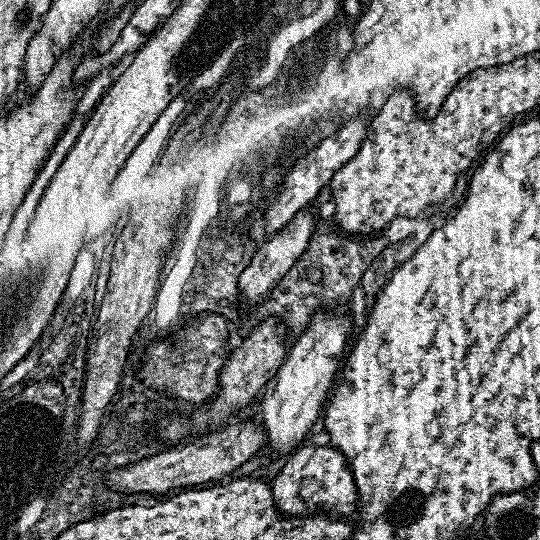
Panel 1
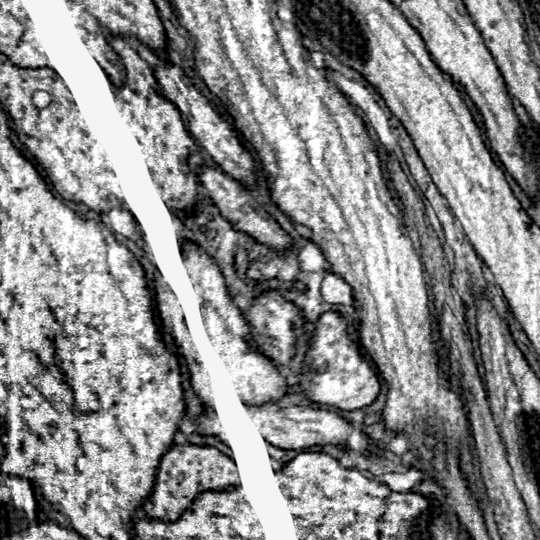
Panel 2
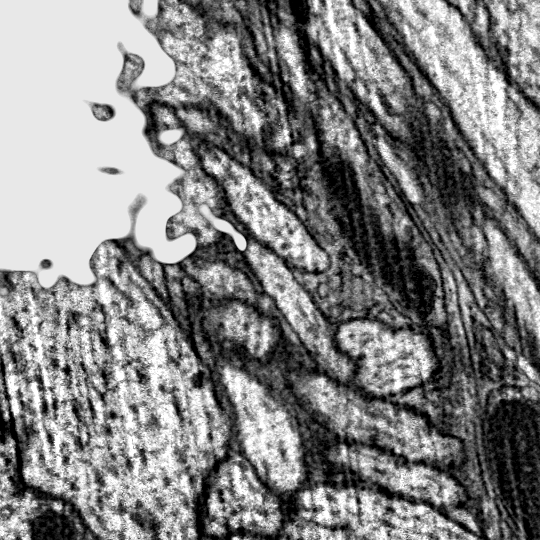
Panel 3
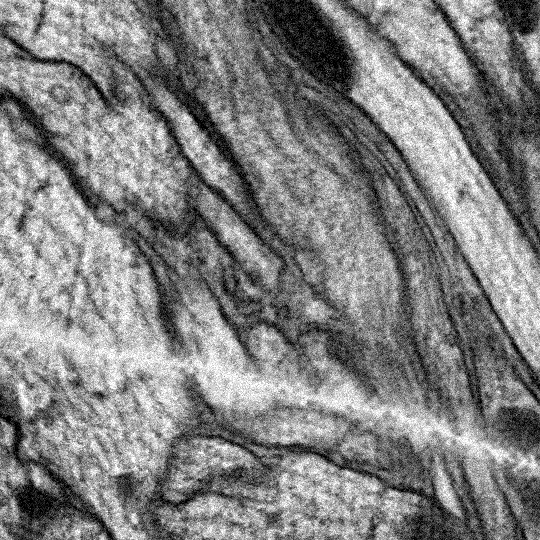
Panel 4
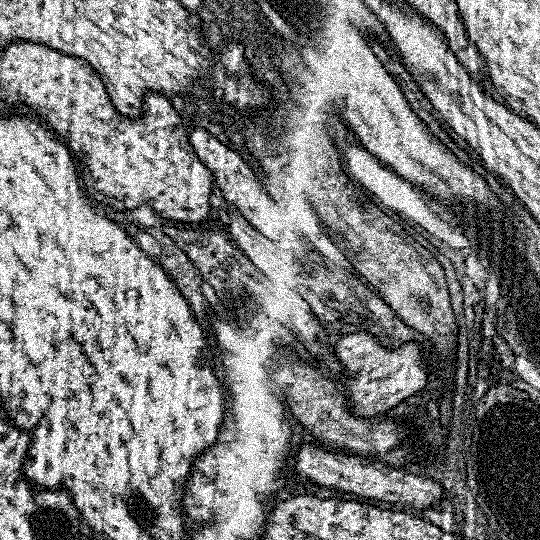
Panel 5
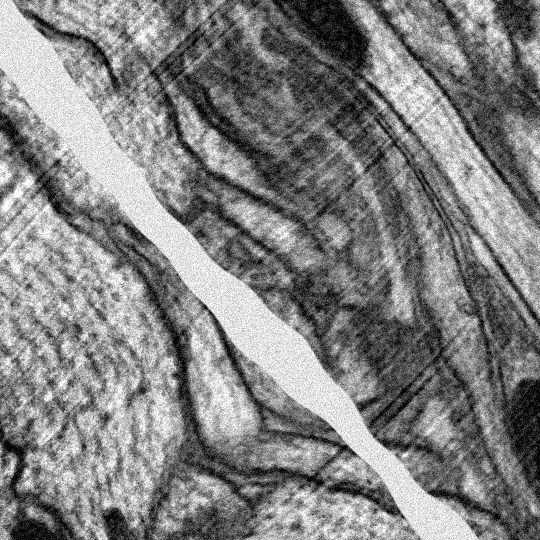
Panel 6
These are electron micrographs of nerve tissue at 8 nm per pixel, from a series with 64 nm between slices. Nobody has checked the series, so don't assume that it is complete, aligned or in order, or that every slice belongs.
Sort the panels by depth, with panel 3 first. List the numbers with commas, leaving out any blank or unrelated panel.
3, 5, 1, 6, 4, 2

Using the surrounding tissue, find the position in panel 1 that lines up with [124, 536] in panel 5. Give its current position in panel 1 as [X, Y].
[423, 539]

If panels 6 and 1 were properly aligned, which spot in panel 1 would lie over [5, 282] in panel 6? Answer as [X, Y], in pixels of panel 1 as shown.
[534, 286]

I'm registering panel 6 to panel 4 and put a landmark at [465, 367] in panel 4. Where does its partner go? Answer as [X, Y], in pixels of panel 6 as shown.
[484, 337]

